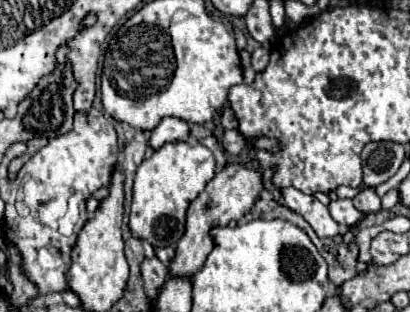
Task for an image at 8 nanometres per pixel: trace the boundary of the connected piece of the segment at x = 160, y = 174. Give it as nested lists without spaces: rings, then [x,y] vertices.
[[[176,142],[176,144],[164,144],[160,150],[152,152],[144,162],[140,164],[136,178],[134,178],[134,196],[130,206],[130,232],[132,236],[140,240],[148,240],[152,246],[176,246],[176,242],[184,236],[184,224],[186,224],[186,210],[190,202],[204,190],[208,180],[214,178],[214,156],[212,152],[198,144],[198,142]]]

